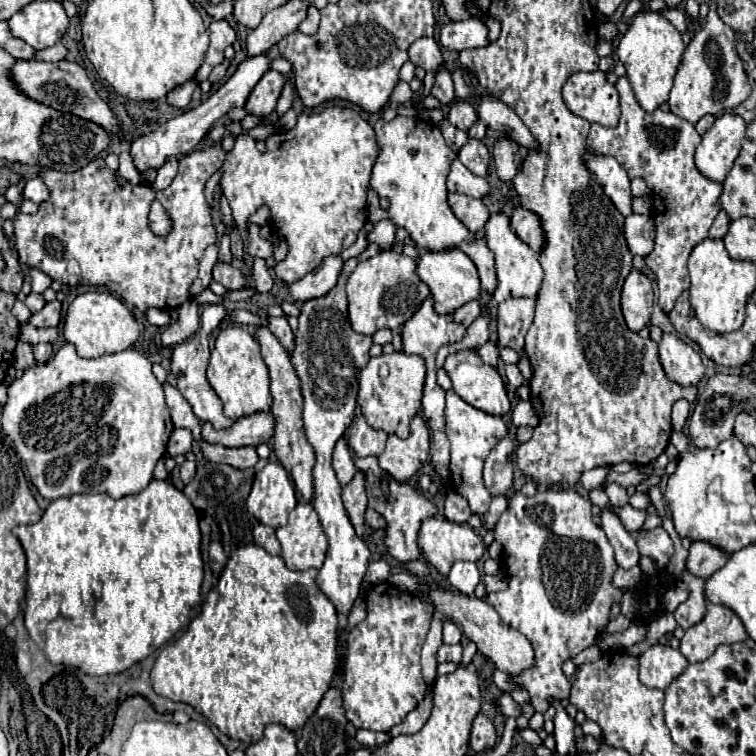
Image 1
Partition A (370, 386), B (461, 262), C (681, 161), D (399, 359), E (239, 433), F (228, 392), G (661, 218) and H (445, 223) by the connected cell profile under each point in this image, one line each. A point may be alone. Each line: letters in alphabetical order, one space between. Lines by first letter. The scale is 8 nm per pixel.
A D
B
C G
E
F
H

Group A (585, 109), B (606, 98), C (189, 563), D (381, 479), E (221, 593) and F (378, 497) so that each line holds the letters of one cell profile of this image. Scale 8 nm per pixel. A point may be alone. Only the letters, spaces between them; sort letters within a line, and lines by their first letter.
A B
C
D F
E

